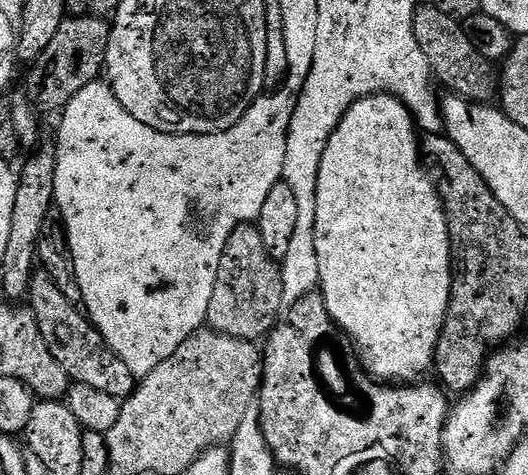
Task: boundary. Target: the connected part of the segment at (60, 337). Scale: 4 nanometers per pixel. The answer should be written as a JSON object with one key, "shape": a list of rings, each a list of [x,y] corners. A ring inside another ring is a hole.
{"shape":[[[34,272],[31,278],[31,290],[29,301],[32,310],[49,328],[52,340],[58,347],[57,357],[67,371],[68,378],[75,383],[89,385],[90,388],[99,389],[101,392],[109,393],[110,396],[117,396],[121,401],[133,394],[137,388],[137,376],[129,369],[129,365],[107,344],[102,331],[96,327],[92,320],[79,308],[73,305],[72,299],[65,293],[64,289],[49,275],[50,272]]]}

